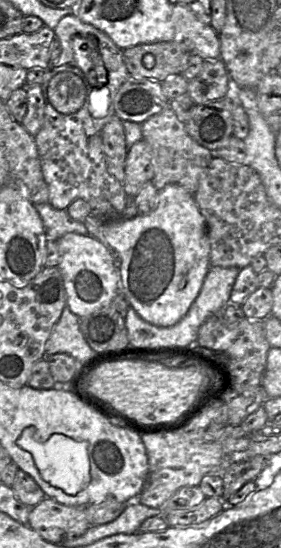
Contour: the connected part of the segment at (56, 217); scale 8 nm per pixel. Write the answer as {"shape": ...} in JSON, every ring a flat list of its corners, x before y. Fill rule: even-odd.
{"shape":[[48,203,34,204,34,206,40,215,49,239,59,239,70,232,80,235,88,234,84,223,72,219,66,209,58,210]]}

